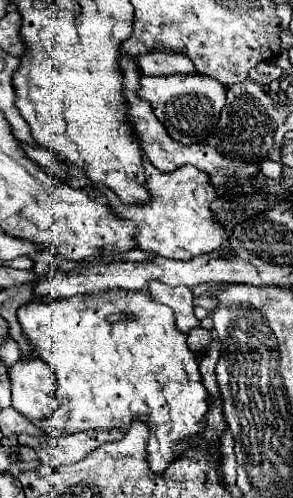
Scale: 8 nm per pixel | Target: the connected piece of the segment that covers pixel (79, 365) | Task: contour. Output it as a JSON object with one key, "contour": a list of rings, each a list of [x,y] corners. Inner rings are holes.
{"contour":[[[105,292],[105,294],[97,294],[97,296],[73,296],[69,300],[55,300],[51,304],[43,302],[41,296],[37,296],[31,304],[27,304],[25,308],[21,308],[17,312],[17,318],[19,318],[19,324],[27,336],[27,340],[31,342],[31,346],[35,348],[37,356],[43,358],[45,362],[51,364],[51,368],[55,370],[55,376],[57,376],[57,400],[59,400],[59,408],[55,410],[53,414],[53,426],[57,428],[65,428],[67,432],[75,434],[75,432],[87,432],[87,430],[95,430],[95,432],[109,432],[109,430],[121,430],[121,432],[127,432],[129,430],[129,424],[133,424],[135,420],[143,422],[147,428],[149,428],[149,438],[147,438],[147,462],[149,462],[149,470],[153,474],[165,474],[167,466],[177,460],[177,456],[181,456],[183,452],[187,452],[189,448],[211,448],[211,446],[217,446],[215,442],[207,442],[201,438],[201,432],[205,428],[205,420],[207,420],[207,412],[209,412],[209,392],[207,388],[201,384],[201,374],[199,374],[199,364],[197,364],[197,358],[195,354],[191,352],[189,344],[187,344],[187,336],[183,332],[177,330],[175,326],[175,318],[173,318],[173,312],[171,308],[163,306],[163,304],[157,304],[155,300],[149,300],[147,292]],[[113,312],[129,312],[133,316],[133,320],[125,320],[125,322],[115,322],[115,324],[109,324],[105,318]]]}

